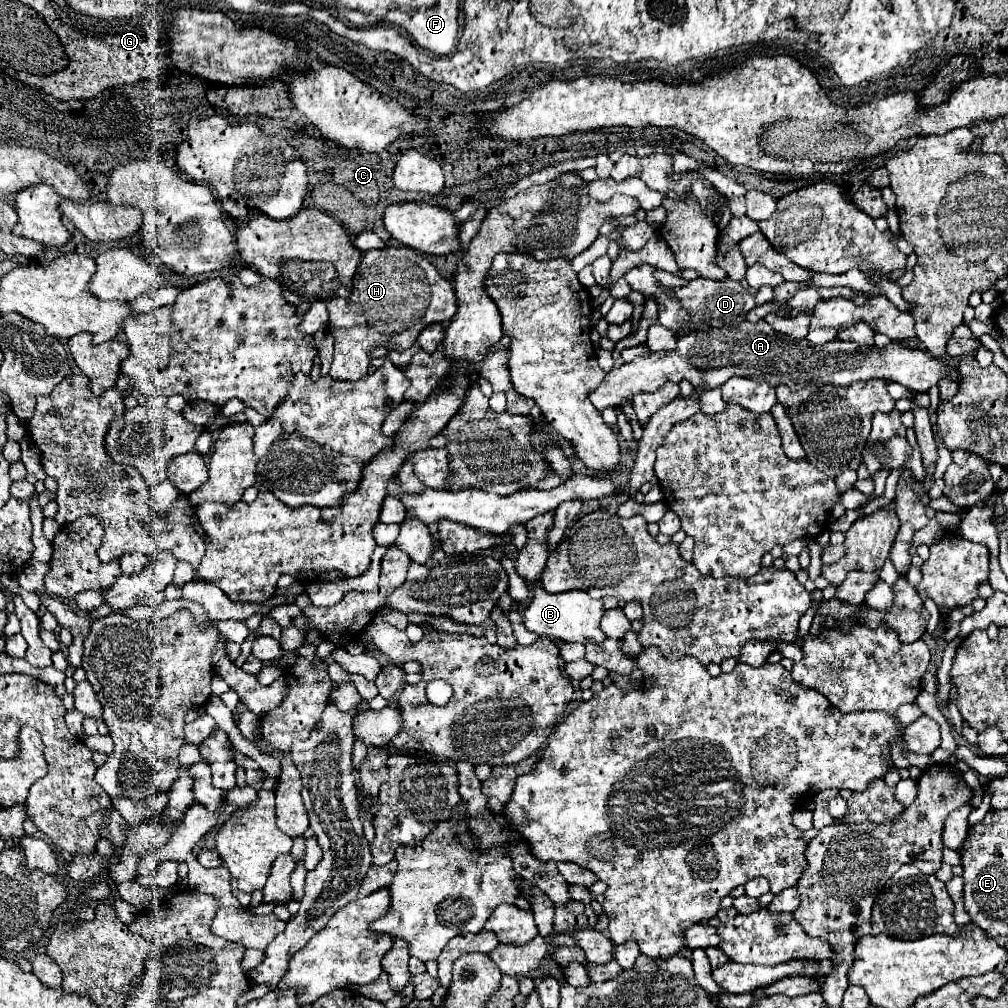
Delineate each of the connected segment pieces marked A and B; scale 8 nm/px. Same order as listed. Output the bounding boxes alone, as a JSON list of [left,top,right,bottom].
[[590,320,958,410],[524,584,606,644]]

